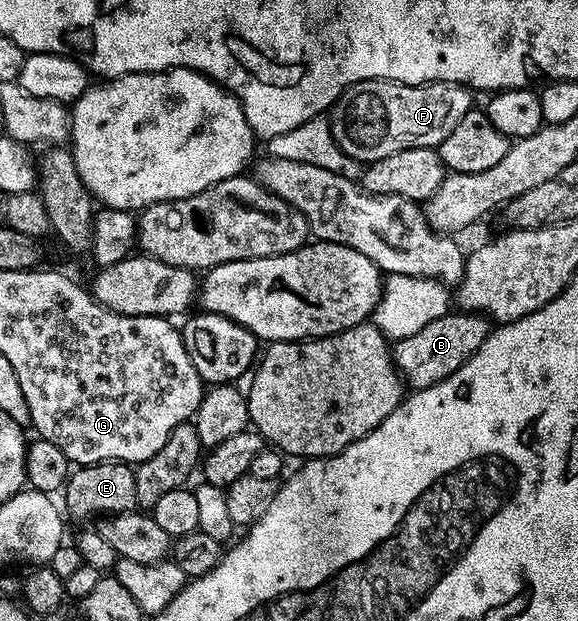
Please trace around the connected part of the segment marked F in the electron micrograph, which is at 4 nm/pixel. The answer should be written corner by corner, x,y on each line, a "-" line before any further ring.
359,81
348,87
331,106
331,134
337,147
360,163
385,159
385,155
406,149
434,149
449,139
449,131
453,131
453,127
457,127
457,123
461,123
461,119
465,119
467,112
473,108
471,97
472,90
467,86
450,85
448,81
428,81
425,85
402,85
399,81

